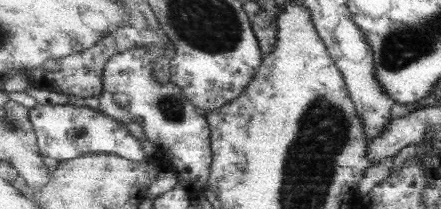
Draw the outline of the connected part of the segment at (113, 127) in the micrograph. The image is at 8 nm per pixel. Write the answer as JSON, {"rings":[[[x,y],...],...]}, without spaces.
{"rings":[[[36,103],[30,108],[29,116],[43,156],[66,161],[88,154],[116,154],[139,162],[148,157],[146,149],[142,147],[140,140],[128,131],[126,124],[93,107]]]}

